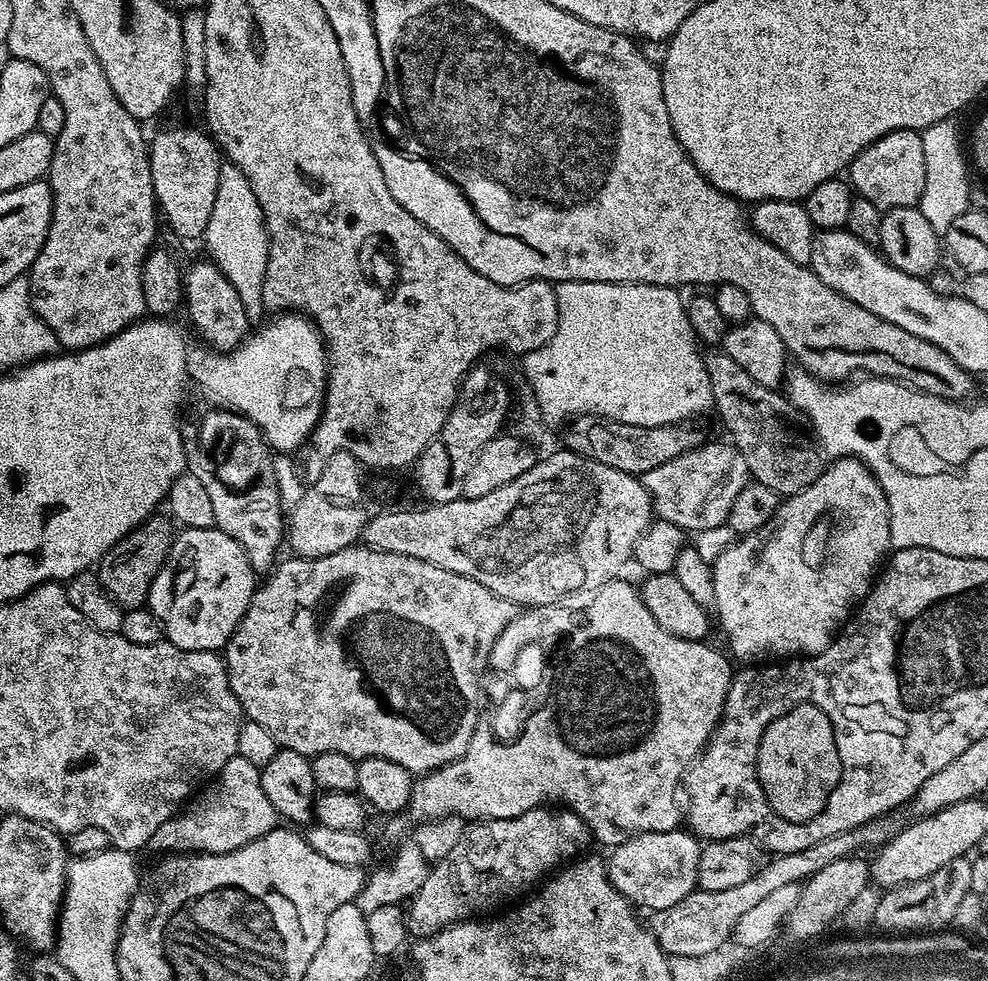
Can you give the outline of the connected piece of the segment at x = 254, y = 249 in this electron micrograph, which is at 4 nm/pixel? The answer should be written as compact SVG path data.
M224 162L220 165L218 198L214 198L214 214L210 214L210 226L206 226L202 244L208 247L207 255L230 280L230 286L238 290L242 302L249 310L263 305L262 286L268 261L268 230L264 226L262 206L250 190L250 181L238 166Z

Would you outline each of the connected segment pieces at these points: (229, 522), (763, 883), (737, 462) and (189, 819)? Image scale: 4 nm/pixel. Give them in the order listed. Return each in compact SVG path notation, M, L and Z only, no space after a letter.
M216 410L216 413L205 422L200 428L200 437L197 440L189 439L186 444L186 460L189 465L194 467L195 475L199 476L202 486L206 486L206 494L210 494L210 502L214 506L214 518L216 519L215 527L220 528L230 538L234 538L234 542L238 542L238 546L242 546L242 550L246 554L246 558L250 562L250 566L257 574L268 574L273 571L274 565L277 563L276 551L280 548L280 539L286 536L286 520L282 515L280 507L280 488L276 485L276 469L273 467L266 470L268 474L262 474L262 478L270 478L270 480L262 480L256 482L256 486L242 486L236 490L224 490L214 478L212 478L212 464L210 458L206 458L204 448L212 442L212 438L216 436L216 432L220 428L224 428L226 422L234 422L236 426L242 430L244 436L250 436L256 427L247 416L233 412L231 410Z
M885 814L866 822L862 826L854 826L854 830L842 830L842 834L834 834L806 850L798 850L798 854L773 855L771 859L763 864L747 882L734 886L730 890L697 890L692 892L682 902L674 902L661 912L652 912L652 924L650 931L652 937L660 944L660 949L667 952L669 957L678 955L702 955L710 950L718 949L722 942L733 939L738 922L742 914L746 914L758 902L762 902L774 890L791 884L803 885L818 870L830 866L830 862L838 862L847 856L859 853L859 848L867 844L883 846L892 839L897 831L898 824L892 821L891 815Z
M705 442L692 452L670 458L670 462L662 462L662 466L654 466L654 470L644 473L644 488L652 499L653 513L659 519L674 522L674 526L683 528L688 534L723 529L727 525L734 498L742 494L750 477L746 458L742 458L736 445L723 443Z
M238 755L230 758L230 762L226 762L226 766L222 766L220 773L204 790L205 792L201 796L193 795L187 807L177 811L176 815L171 816L166 822L162 822L162 826L158 826L158 830L154 830L150 845L151 851L160 852L156 854L207 854L210 856L226 854L262 838L277 827L276 811L274 806L270 806L270 798L266 798L266 794L262 790L260 769L254 766L254 762L246 762L246 758Z

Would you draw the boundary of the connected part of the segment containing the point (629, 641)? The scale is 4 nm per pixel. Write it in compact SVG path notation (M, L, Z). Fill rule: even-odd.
M617 578L606 582L588 600L592 606L592 620L588 620L588 628L576 636L576 656L566 656L563 661L564 669L560 672L560 681L552 692L552 697L541 706L537 712L527 713L521 734L512 743L501 743L496 739L491 727L478 726L470 738L470 746L466 746L466 754L462 754L454 762L436 768L433 772L425 772L413 783L412 797L407 806L409 813L417 816L416 820L423 822L429 818L451 817L455 814L468 822L477 820L505 820L514 818L518 814L526 814L530 810L541 806L563 806L569 812L578 814L582 822L586 822L589 833L596 836L607 846L615 846L626 842L632 836L643 832L674 832L682 824L682 804L676 801L676 791L681 791L682 781L692 766L693 760L704 751L704 745L712 737L720 715L724 713L726 694L732 685L734 668L728 665L729 657L715 652L711 643L698 640L683 640L658 626L654 614L645 606L640 597L640 588L637 585L627 584L624 578Z

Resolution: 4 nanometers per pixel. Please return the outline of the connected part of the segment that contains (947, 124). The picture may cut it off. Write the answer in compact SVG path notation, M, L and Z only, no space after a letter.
M949 118L937 124L931 124L930 127L920 132L922 154L926 154L926 190L922 190L922 198L918 207L922 214L926 214L926 222L930 222L930 226L934 226L934 230L941 234L948 229L950 222L954 222L954 218L958 218L970 208L970 204L968 204L968 195L972 192L971 186L968 185L970 164L966 159L965 145L964 148L960 145L960 132L956 129L956 122L955 119Z

